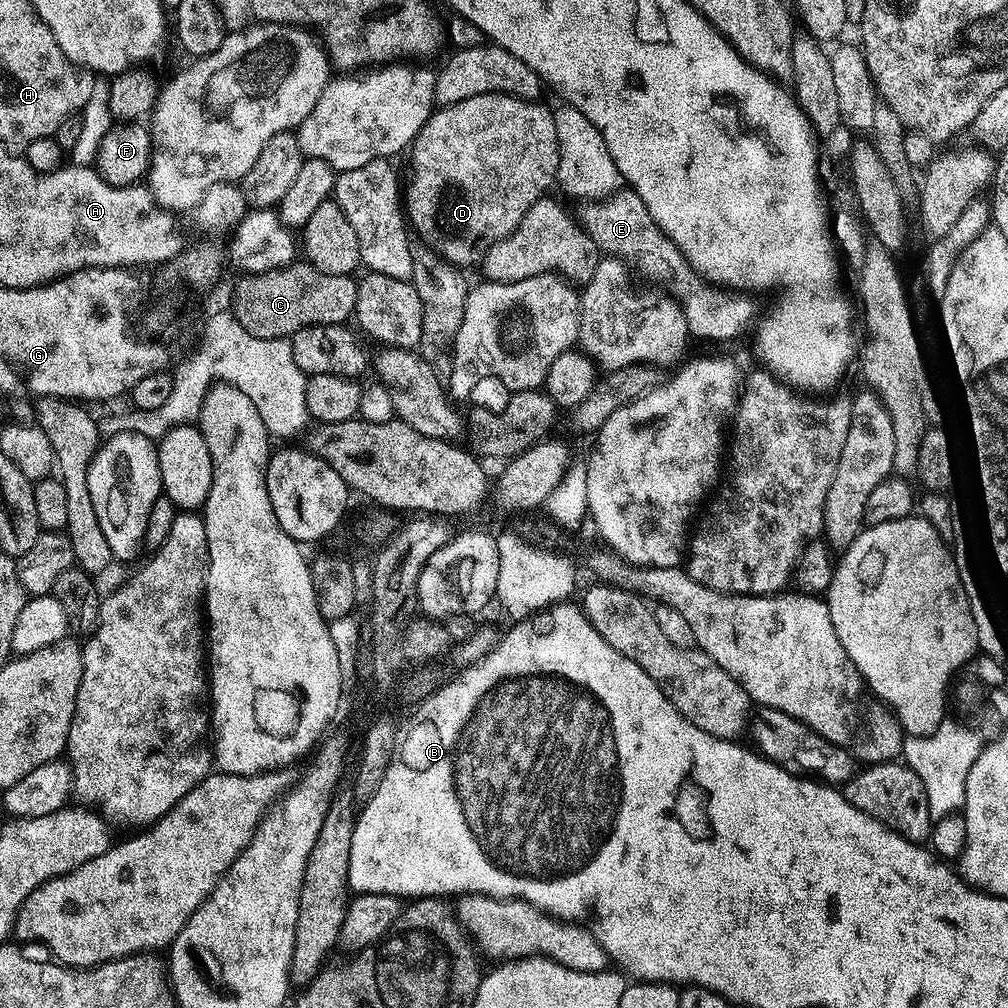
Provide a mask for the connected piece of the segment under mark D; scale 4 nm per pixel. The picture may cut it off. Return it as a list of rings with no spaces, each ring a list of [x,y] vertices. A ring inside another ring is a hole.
[[[487,92],[478,94],[474,98],[466,98],[457,104],[446,104],[437,107],[432,115],[422,126],[422,130],[417,134],[416,139],[410,145],[412,152],[412,181],[406,184],[406,216],[411,227],[437,252],[437,257],[443,258],[453,266],[460,264],[479,265],[483,261],[486,250],[502,238],[506,238],[522,222],[526,210],[534,206],[545,195],[548,187],[556,184],[556,171],[558,170],[558,158],[560,157],[560,147],[558,146],[558,134],[554,126],[552,117],[553,109],[543,108],[536,100],[523,100],[517,96],[506,96],[502,92]]]

